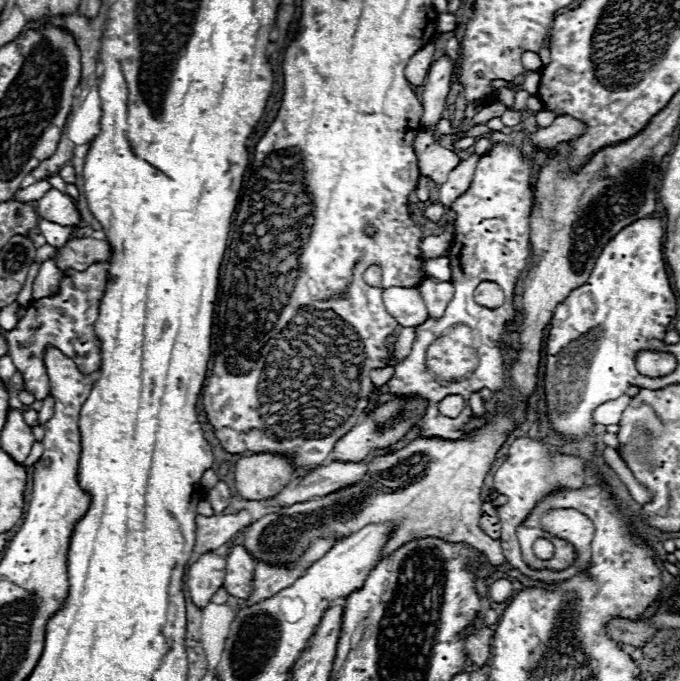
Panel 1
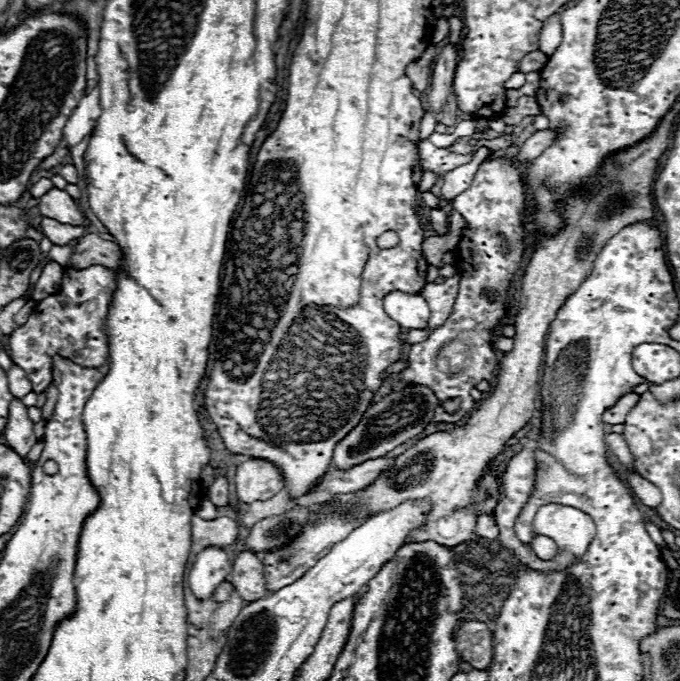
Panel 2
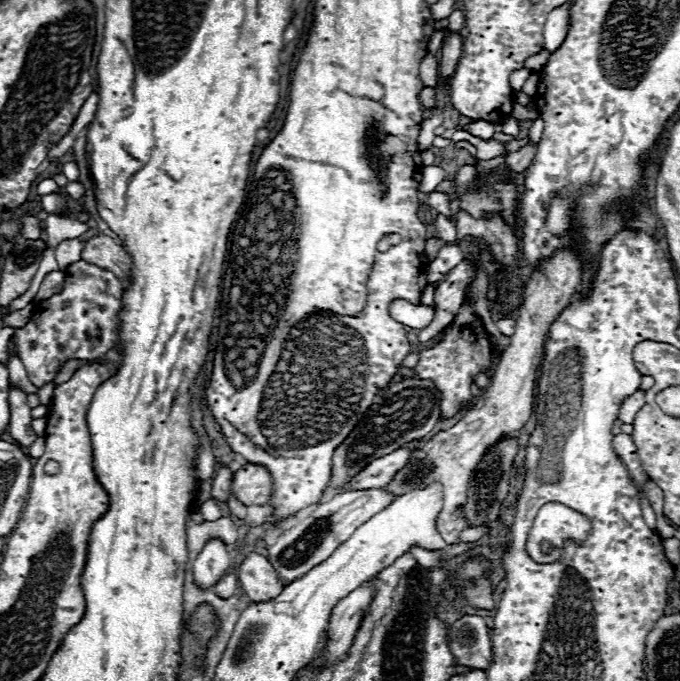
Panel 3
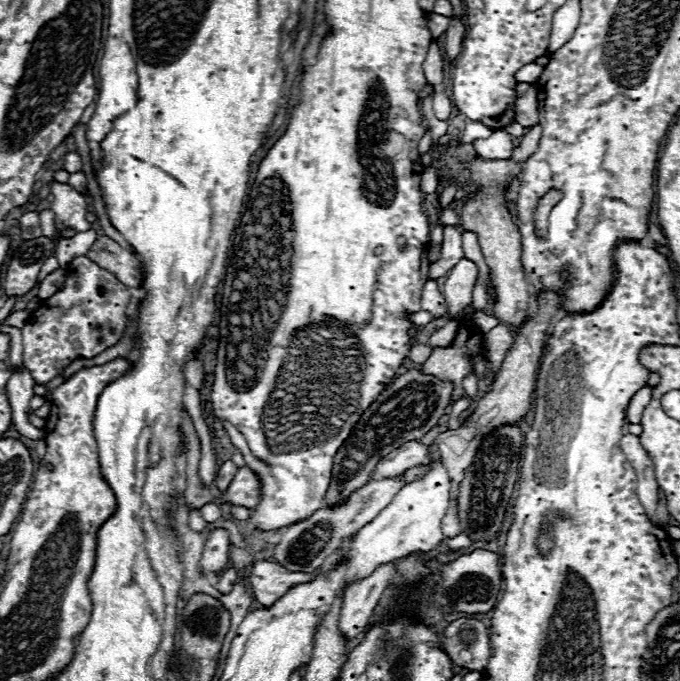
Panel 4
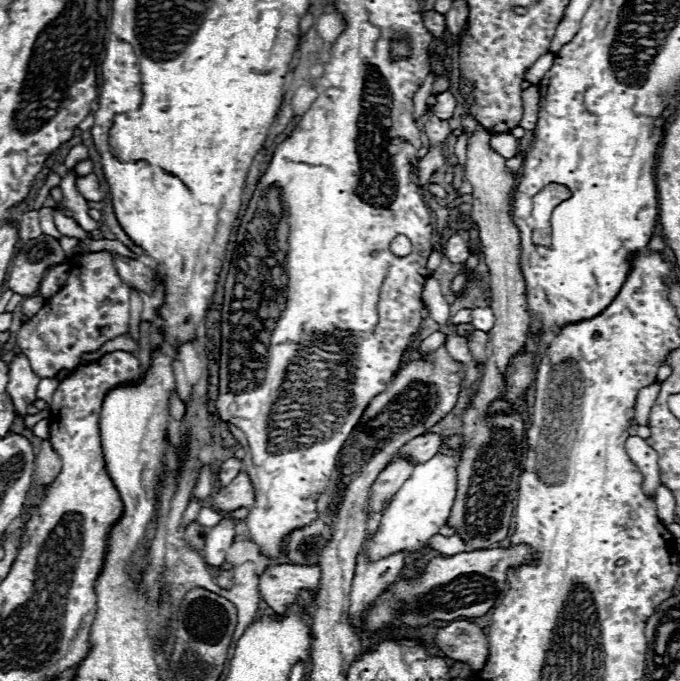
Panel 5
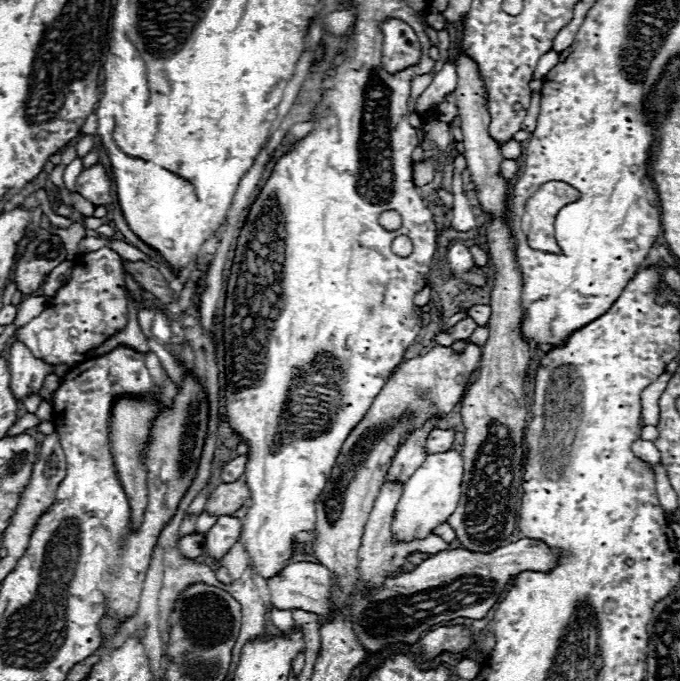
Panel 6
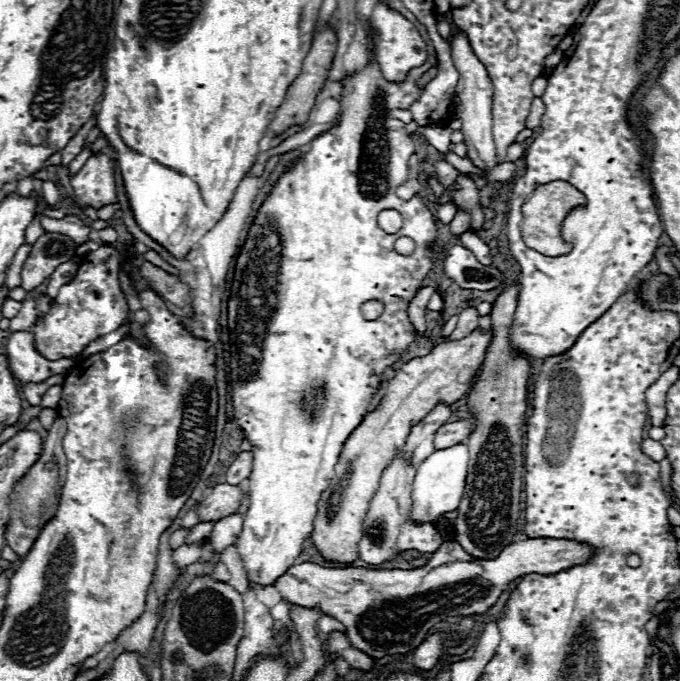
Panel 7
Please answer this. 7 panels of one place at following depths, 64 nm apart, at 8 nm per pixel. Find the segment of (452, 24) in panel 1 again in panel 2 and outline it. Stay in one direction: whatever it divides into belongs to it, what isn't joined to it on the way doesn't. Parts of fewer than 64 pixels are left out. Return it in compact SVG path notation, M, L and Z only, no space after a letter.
M440 18L440 20L436 22L436 26L434 26L434 34L432 34L432 40L430 40L430 42L436 46L438 42L442 42L442 40L448 36L448 30L450 30L450 28L448 28L448 20L446 20L446 18Z

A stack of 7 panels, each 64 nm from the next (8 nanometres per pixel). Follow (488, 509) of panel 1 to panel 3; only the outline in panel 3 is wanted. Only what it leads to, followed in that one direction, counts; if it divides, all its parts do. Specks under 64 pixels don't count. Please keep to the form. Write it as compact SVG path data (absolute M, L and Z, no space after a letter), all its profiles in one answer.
M480 525L473 528L469 527L460 534L458 543L474 542L479 540L484 535L493 535L494 533L490 533L492 529L494 529L493 526L486 525Z

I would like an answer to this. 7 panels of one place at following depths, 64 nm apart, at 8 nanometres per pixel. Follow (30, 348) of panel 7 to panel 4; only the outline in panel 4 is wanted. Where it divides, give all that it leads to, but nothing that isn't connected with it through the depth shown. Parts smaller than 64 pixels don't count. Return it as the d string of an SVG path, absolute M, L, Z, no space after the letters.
M28 368L22 370L12 370L12 376L8 380L8 400L12 406L12 424L16 426L16 430L24 436L24 438L32 438L32 440L40 440L44 438L44 432L34 428L28 420L30 416L30 400L34 398L34 378L28 372Z

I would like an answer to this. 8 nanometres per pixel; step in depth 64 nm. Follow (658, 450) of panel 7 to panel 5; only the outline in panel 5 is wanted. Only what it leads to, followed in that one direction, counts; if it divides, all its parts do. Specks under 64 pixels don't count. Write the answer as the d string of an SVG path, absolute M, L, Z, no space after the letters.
M630 436L626 440L626 452L632 458L632 462L640 468L644 474L644 492L654 496L656 486L660 484L660 474L658 474L658 454L652 446L648 446L642 438Z

